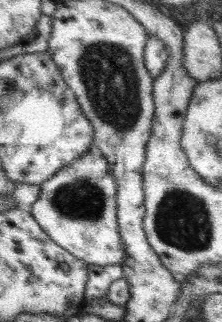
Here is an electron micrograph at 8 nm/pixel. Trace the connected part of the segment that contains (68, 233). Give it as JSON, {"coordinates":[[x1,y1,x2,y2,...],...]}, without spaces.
{"coordinates":[[90,150,81,155,79,159,71,162,71,165,63,167,57,171,53,177,47,179,40,186,40,193,31,206,30,214,37,224,67,252,70,252,75,258,84,260,88,265,107,266,119,265,125,256,125,246,120,237,120,230,116,218,116,186,115,177,109,171,107,159,103,154]]}

